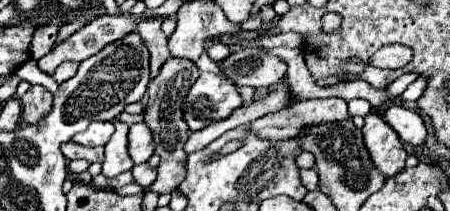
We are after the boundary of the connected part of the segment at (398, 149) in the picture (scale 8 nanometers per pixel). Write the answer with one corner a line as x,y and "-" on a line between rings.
373,112
365,116
363,140
365,140
365,148
371,156
373,166
385,178
391,178
403,170
405,158
407,158
403,142
399,140
397,132
381,116

